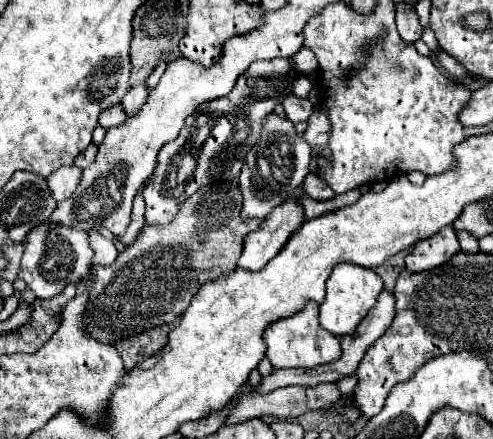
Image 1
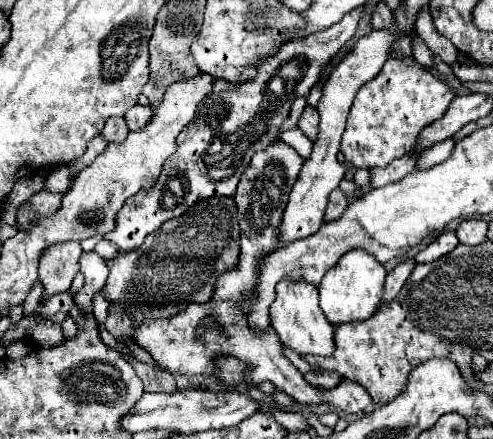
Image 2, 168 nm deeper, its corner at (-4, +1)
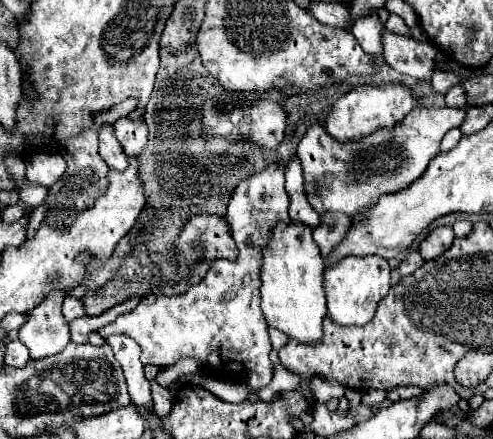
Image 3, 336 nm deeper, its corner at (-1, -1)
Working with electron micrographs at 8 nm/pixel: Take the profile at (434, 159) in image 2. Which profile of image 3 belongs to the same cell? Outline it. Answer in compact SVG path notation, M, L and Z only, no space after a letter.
M449 129L447 133L445 133L445 137L443 137L443 151L451 151L457 143L459 143L459 139L461 139L461 131L459 129Z

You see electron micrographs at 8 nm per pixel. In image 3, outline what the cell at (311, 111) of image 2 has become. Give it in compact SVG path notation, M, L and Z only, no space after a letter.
M415 109L405 115L405 121L393 125L393 129L377 129L373 137L365 137L365 141L349 141L349 145L333 141L321 125L313 125L297 147L311 207L317 213L339 211L351 219L361 217L363 209L373 205L381 193L395 193L395 189L409 187L417 181L425 173L429 161L439 153L443 135L449 129L459 127L463 119L463 109Z

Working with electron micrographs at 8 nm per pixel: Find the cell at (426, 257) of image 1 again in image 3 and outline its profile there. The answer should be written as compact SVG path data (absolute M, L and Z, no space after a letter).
M449 225L433 229L433 231L421 241L421 245L419 245L423 259L429 261L429 259L439 257L445 249L449 249L449 245L453 243L453 239L455 239L455 233L453 233L453 229L451 229Z

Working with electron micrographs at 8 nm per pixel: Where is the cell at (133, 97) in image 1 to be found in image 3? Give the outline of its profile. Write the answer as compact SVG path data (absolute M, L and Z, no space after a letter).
M129 117L119 119L115 125L115 137L121 143L127 157L139 157L147 145L147 125L145 121L131 121Z

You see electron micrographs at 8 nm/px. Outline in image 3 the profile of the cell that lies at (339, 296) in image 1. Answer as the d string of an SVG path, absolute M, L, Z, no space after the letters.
M377 255L345 257L337 265L327 265L323 275L323 289L327 297L327 315L337 325L365 325L377 311L379 301L391 287L391 269L387 259Z

